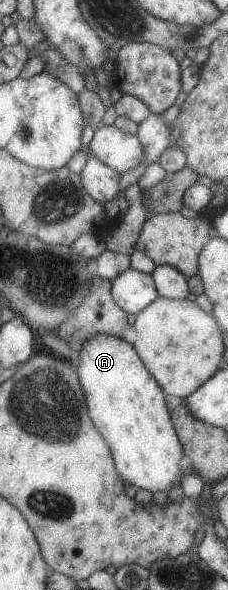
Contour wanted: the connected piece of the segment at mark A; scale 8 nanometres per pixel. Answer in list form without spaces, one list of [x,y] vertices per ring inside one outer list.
[[[95,334],[82,343],[77,363],[76,371],[89,405],[89,415],[105,437],[124,483],[128,481],[151,493],[166,492],[175,482],[181,484],[187,474],[179,467],[184,447],[165,404],[164,389],[149,373],[134,345],[120,337]]]

